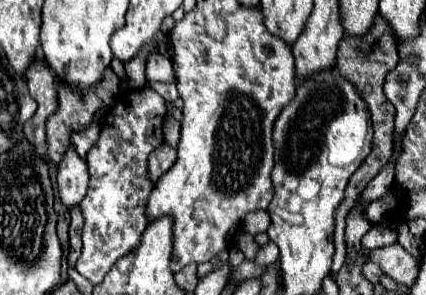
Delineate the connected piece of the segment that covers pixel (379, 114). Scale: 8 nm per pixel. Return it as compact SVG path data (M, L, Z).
M375 16L375 24L373 28L361 36L361 38L343 38L339 42L339 56L337 56L337 68L339 72L357 88L359 96L363 98L363 102L367 104L369 110L369 118L373 122L373 150L371 154L363 160L363 164L359 166L359 170L355 170L355 174L351 176L351 182L345 190L345 202L337 212L337 226L335 226L335 256L333 256L333 266L329 276L335 278L335 274L341 270L343 262L345 262L345 240L343 240L343 232L345 232L345 216L351 208L351 204L357 200L357 196L363 192L363 188L369 184L371 178L375 178L375 174L381 170L381 166L387 162L387 158L391 156L391 148L393 148L393 120L395 120L395 108L391 106L391 102L387 102L385 94L383 94L383 82L385 76L389 74L389 70L393 70L399 62L399 54L397 54L397 44L395 38L389 32L389 26L383 22L381 16Z

